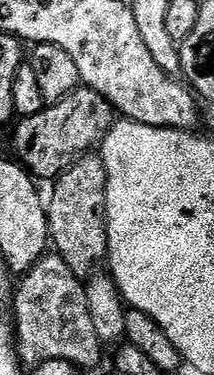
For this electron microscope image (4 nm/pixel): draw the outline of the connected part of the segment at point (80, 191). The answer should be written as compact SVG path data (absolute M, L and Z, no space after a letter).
M94 153L83 155L74 166L54 179L53 186L55 191L51 198L49 194L46 208L54 253L63 257L65 264L69 264L69 268L78 278L86 280L102 267L99 266L102 262L104 265L107 258L107 169L103 166L102 157Z

